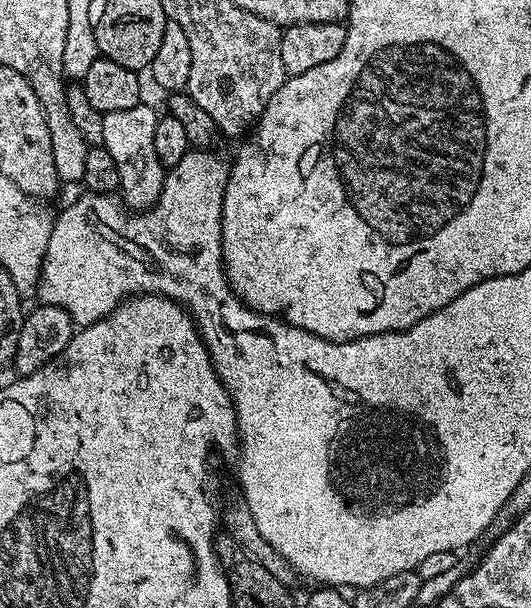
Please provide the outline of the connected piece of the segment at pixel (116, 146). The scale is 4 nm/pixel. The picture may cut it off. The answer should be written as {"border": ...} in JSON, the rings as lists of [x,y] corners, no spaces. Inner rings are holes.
{"border":[[[148,102],[131,106],[131,110],[115,110],[103,115],[103,147],[111,154],[111,158],[115,158],[121,183],[119,196],[129,210],[141,210],[152,205],[163,190],[167,170],[159,162],[159,154],[155,154],[158,115],[158,109],[153,109]]]}

